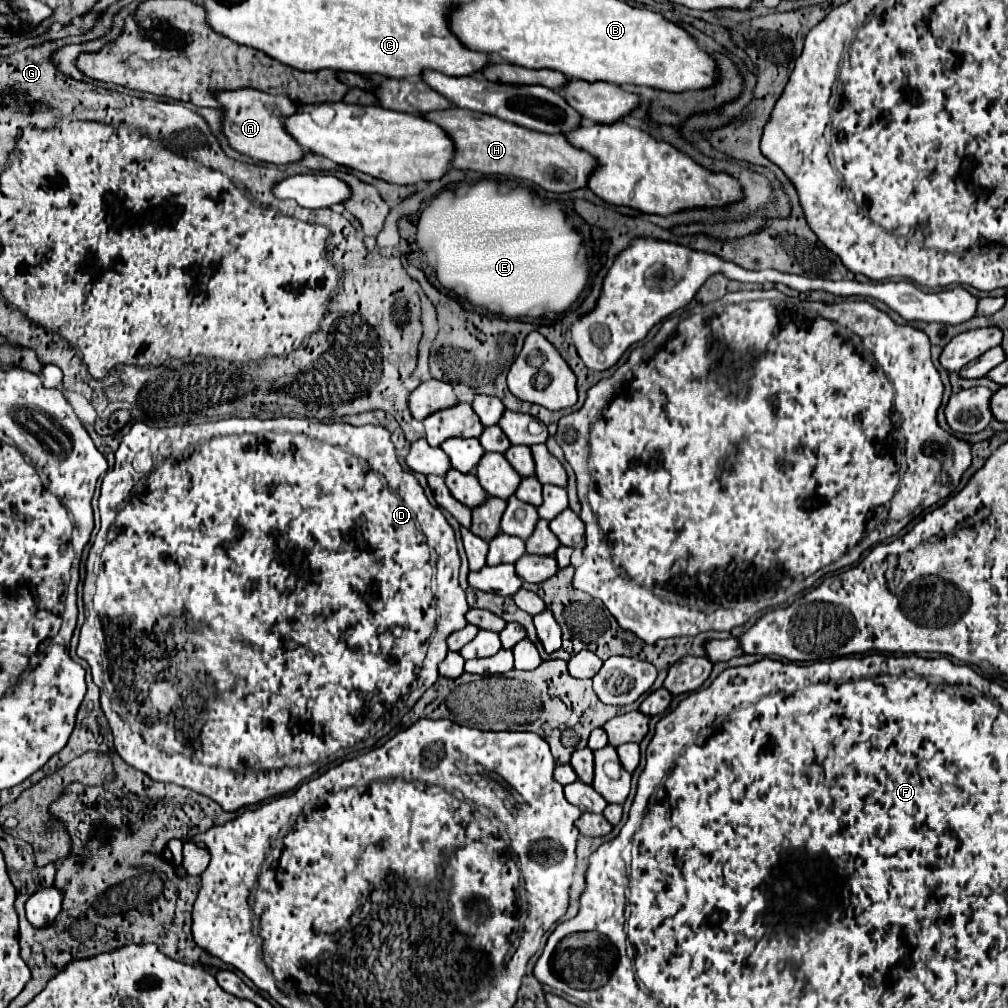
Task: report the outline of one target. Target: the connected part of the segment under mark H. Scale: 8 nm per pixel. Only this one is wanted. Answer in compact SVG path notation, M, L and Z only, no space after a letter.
M450 108L440 112L430 112L424 118L436 122L452 136L456 144L456 158L452 166L460 170L474 170L488 176L492 174L516 176L522 180L530 180L542 186L544 190L564 194L586 188L590 180L590 172L594 172L600 166L594 156L572 146L564 136L542 134L536 130L520 128L518 124L502 122L500 118L490 114Z

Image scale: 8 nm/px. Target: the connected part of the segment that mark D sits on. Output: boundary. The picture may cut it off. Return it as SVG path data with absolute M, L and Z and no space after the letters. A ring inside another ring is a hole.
M228 418L172 428L134 424L122 438L114 470L104 476L98 508L102 526L96 536L98 544L92 546L86 561L83 586L86 619L76 654L90 664L94 682L100 688L100 704L112 728L116 752L120 752L126 764L152 776L152 780L186 786L212 798L228 812L294 790L310 776L314 764L330 756L372 746L380 730L392 722L400 704L414 690L422 696L438 680L438 664L448 654L446 638L468 624L464 614L470 608L458 584L460 556L454 552L454 530L444 514L428 502L418 480L400 466L390 432L382 426L322 424L306 418ZM144 448L152 452L154 466L150 474L140 478L132 468L132 456ZM150 584L166 584L162 600L154 596ZM96 638L102 642L102 658L96 656L98 650L92 646Z

